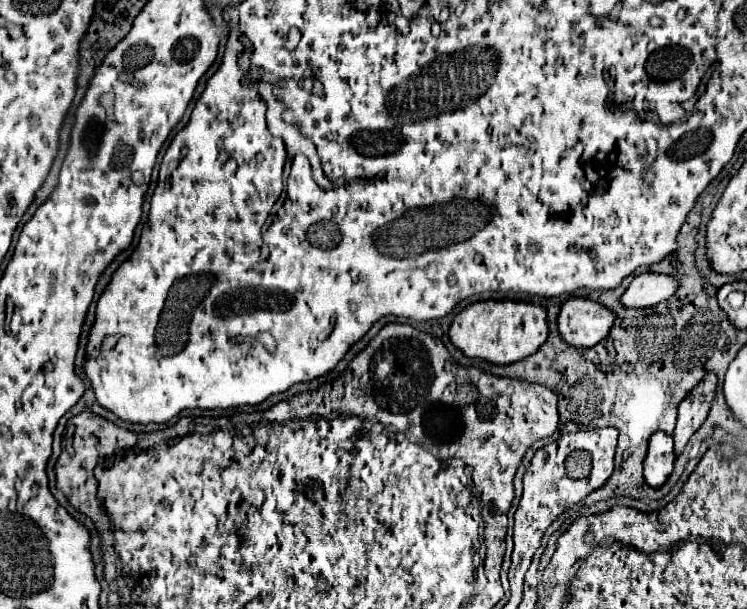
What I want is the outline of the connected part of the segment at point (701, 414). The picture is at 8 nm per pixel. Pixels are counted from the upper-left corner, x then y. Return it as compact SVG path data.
M710 371L704 379L686 395L686 399L678 405L678 423L674 429L674 451L680 455L688 443L688 439L696 433L696 429L704 423L714 395L716 395L716 375Z

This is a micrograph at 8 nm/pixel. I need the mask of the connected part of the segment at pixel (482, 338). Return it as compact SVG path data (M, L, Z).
M480 301L460 311L450 325L450 341L474 359L508 365L532 355L548 337L546 309L526 301Z

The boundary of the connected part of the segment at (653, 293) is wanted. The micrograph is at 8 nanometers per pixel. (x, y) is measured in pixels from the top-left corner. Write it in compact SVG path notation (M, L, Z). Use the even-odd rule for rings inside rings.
M642 273L632 279L630 287L622 295L622 305L640 309L640 307L652 307L660 301L670 299L678 291L680 283L676 277L662 275L662 273Z

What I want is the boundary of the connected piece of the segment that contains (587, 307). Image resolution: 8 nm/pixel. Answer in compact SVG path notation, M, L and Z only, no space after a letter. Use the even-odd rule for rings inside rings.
M574 297L568 299L558 317L558 329L568 345L582 349L598 345L612 329L616 315L598 301Z

